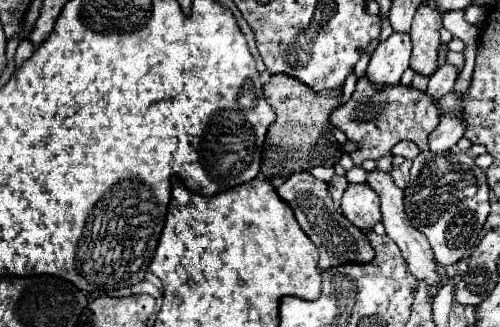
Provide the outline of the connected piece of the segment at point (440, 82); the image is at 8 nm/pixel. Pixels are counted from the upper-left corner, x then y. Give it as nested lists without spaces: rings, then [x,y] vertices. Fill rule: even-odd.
[[[445,63],[443,67],[439,67],[439,69],[431,75],[431,79],[429,79],[429,87],[427,87],[427,93],[429,93],[435,101],[439,101],[445,93],[453,91],[455,81],[457,81],[457,75],[459,75],[457,67]]]

